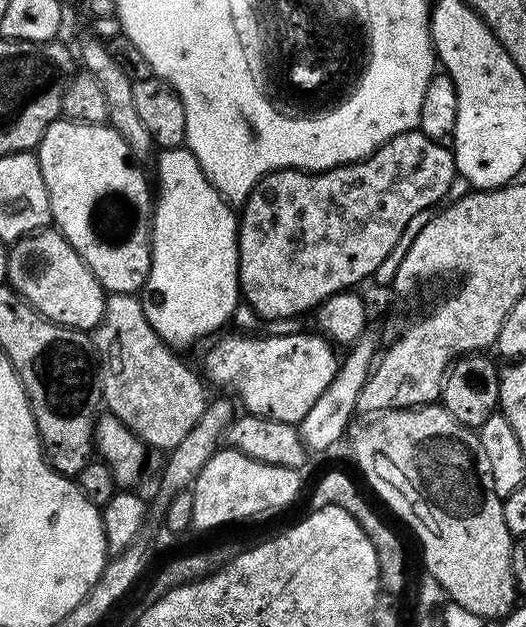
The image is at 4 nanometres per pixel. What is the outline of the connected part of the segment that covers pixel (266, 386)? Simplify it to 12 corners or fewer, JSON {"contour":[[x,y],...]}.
{"contour":[[320,333],[222,334],[204,378],[299,425],[339,366]]}

